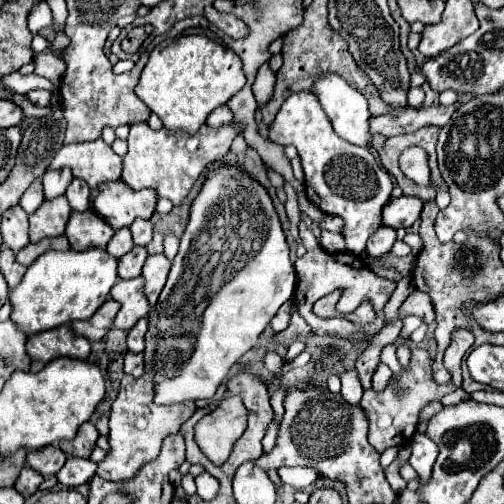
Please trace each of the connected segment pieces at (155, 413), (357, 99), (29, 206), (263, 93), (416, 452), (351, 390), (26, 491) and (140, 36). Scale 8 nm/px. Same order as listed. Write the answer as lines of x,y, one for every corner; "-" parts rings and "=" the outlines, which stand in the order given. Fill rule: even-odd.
146,373
142,377
124,375
120,383
118,397
112,403
110,413
110,435
108,435
108,453
98,463
96,473
110,481
122,481
136,475
138,467
156,457
160,453
160,443
166,435
172,435
180,429
180,425
196,411
194,401
182,401
172,405
156,405
154,403
154,381
=
320,75
314,95
342,139
358,147
368,147
370,111
360,91
350,87
340,75
=
36,179
36,183
32,183
32,185
26,189
26,193
22,195
22,199
20,199
20,207
22,207
26,213
34,213
42,203
44,203
42,181
=
264,63
264,65
258,69
256,81
254,81
252,86
254,97
256,97
256,103
258,103
258,109
264,107
264,105
272,99
274,83
276,83
276,73
270,69
268,63
=
416,433
410,439
410,447
412,447
410,465
420,475
420,483
426,483
428,475
432,473
432,465
434,465
436,457
438,457
438,447
426,433
=
354,369
350,371
342,371
340,375
342,379
342,397
352,403
352,405
358,405
360,401
360,395
362,395
362,385
360,385
360,379
358,379
358,373
=
24,467
24,469
20,471
20,477
16,479
14,489
16,489
16,491
20,491
24,497
30,497
32,493
36,493
36,491
38,491
38,487
40,487
40,483
42,483
42,481
44,481
44,477
42,477
40,473
32,471
30,467
=
142,25
142,27
134,27
128,35
126,35
126,39
122,41
122,49
124,49
124,53
128,53
128,55
132,55
132,53
136,53
140,47
142,47
142,43
148,39
148,35
152,33
152,25

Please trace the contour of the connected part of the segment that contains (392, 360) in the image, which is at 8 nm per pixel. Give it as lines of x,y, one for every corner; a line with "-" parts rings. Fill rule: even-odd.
392,343
382,347
382,351
380,351
380,361
386,363
386,365
392,369
394,377
400,377
400,363
398,363
398,359
396,359
396,347
394,347

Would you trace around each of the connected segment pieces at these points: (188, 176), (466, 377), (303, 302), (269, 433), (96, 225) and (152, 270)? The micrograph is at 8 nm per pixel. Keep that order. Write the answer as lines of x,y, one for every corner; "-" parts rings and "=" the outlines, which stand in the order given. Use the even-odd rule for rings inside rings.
230,121
224,127
208,127
204,125
198,133
168,133
164,129
154,131
148,123
136,123
130,127
128,135
128,153
122,159
122,181
132,189
154,189
158,197
170,199
174,205
180,205
182,199
190,193
196,179
208,171
208,167
228,153
234,137
242,131
242,125
=
466,356
462,360
461,369
462,369
462,375
463,375
463,382
462,382
462,389
466,391
466,393
474,393
474,391
479,390
487,390
487,386
480,385
480,383
476,383
474,379
470,376
468,367
466,365
=
303,221
299,223
299,235
301,239
304,239
306,255
304,257
298,257
296,263
294,263
296,275
298,275
298,285
296,285
296,291
294,291
294,299
298,301
298,313
306,319
306,323
312,329
312,333
316,333
316,335
338,333
342,337
348,337
348,335
352,335
356,331
366,331
370,337
374,333
378,333
380,327
384,325
384,305
390,299
392,291
396,289
396,283
390,281
390,279
382,279
382,277
374,275
368,267
364,267
364,263
360,263
360,257
358,255
352,255
348,251
342,251
342,253
326,253
322,249
320,241
314,237
314,233
307,228
-
334,289
342,289
344,291
337,304
338,311
343,311
343,313
352,312
364,299
368,299
372,303
374,311
376,311
376,319
370,325
364,325
362,327
362,325
350,323
348,319
342,319
342,317
330,317
330,319
318,317
312,311
314,301
318,301
320,297
324,297
324,291
334,291
=
272,417
270,425
266,427
266,435
264,435
264,453
268,453
276,445
276,437
278,437
278,423
=
72,211
66,225
66,237
74,251
84,251
90,247
106,249
108,241
114,237
114,229
108,227
94,211
=
150,255
144,263
144,269
142,269
142,277
146,281
144,293
146,293
152,307
158,301
158,295
166,283
168,271
170,271
170,261
166,259
166,255

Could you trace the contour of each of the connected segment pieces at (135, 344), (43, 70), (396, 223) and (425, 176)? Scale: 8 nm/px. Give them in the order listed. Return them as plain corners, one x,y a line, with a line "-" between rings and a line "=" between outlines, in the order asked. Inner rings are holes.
140,319
130,331
128,331
128,351
130,353
142,353
144,351
144,335
148,329
148,321
=
48,47
44,53
36,55
34,73
36,73
36,75
42,75
42,77
46,77
46,79
50,79
56,87
60,85
64,71
66,71
66,63
64,63
64,61
60,59
60,55
56,55
50,47
=
398,197
398,199
390,199
390,203
384,207
384,225
400,229
400,227
410,227
422,213
422,205
424,201
420,197
=
416,147
416,151
412,151
412,149
410,151
402,151
398,163
400,163
400,171
408,179
412,179
414,183
424,185
424,187
432,185
430,167
428,167
428,153
422,147

